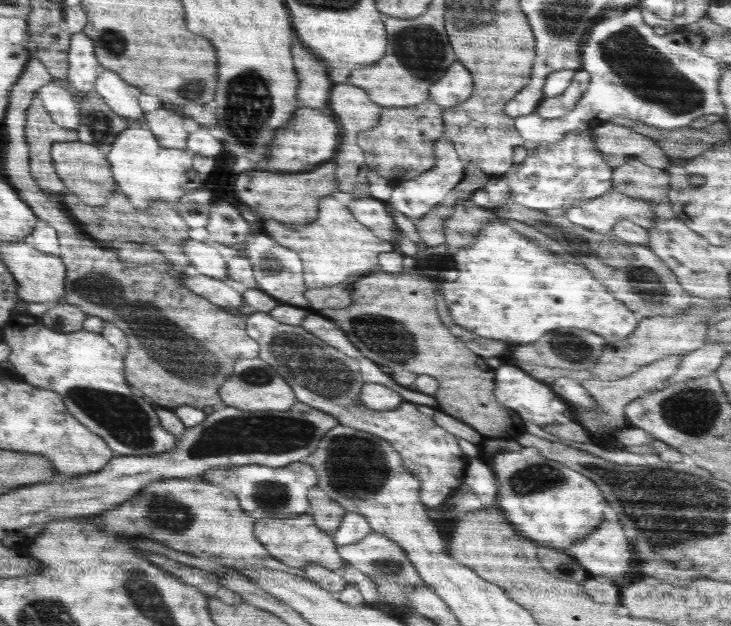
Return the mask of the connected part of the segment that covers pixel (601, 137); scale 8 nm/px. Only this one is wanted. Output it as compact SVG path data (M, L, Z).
M610 121L601 122L597 126L593 129L594 142L598 144L596 148L602 152L610 168L616 168L634 158L654 168L666 168L670 164L666 154L660 154L660 148L654 140Z

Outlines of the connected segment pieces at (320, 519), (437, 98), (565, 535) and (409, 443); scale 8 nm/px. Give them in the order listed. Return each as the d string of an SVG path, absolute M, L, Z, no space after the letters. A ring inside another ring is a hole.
M318 486L310 489L307 499L309 500L308 512L312 515L316 526L332 534L341 525L347 510L334 502Z
M453 62L444 76L429 88L430 100L444 108L460 104L464 98L470 96L470 92L472 78L460 62Z
M521 451L497 452L492 464L498 486L498 504L506 520L522 534L538 542L540 546L550 546L556 550L566 550L574 540L585 539L604 518L604 495L597 484L566 465L544 457L526 457Z
M264 312L246 316L245 323L247 335L260 346L258 358L266 361L290 385L298 401L324 411L338 419L342 426L369 432L391 444L402 457L406 470L420 478L420 500L428 508L438 506L460 488L466 470L466 456L458 446L455 434L436 426L433 418L418 411L416 404L404 401L397 409L370 410L359 402L365 382L356 359L338 352L304 328L280 324Z

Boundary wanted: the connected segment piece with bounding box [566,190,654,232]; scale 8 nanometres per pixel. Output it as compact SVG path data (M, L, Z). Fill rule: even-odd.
M610 190L608 194L582 204L574 206L566 212L566 218L574 224L586 226L596 232L606 232L612 230L612 222L616 224L620 218L628 218L634 224L640 224L644 228L652 228L654 222L654 212L648 208L646 200L634 200L628 198L620 192Z

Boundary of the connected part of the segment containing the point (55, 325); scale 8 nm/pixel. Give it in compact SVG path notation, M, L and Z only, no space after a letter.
M64 302L53 304L40 318L43 325L54 333L74 332L83 328L85 312L76 305Z

